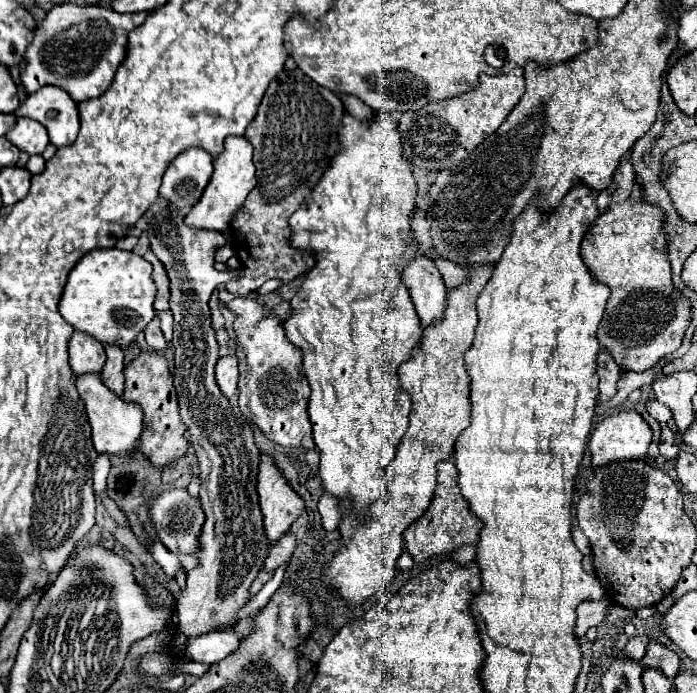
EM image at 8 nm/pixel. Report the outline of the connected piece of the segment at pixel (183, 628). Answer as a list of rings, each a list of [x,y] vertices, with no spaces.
[[[167,205],[147,225],[149,235],[149,249],[155,257],[163,263],[169,285],[171,285],[171,313],[173,313],[173,349],[175,349],[175,389],[179,395],[179,409],[183,423],[189,429],[191,443],[199,457],[201,467],[201,503],[203,511],[207,513],[207,521],[203,525],[201,541],[203,549],[199,551],[199,567],[187,571],[187,589],[177,599],[177,613],[179,613],[179,631],[187,637],[199,637],[215,629],[229,629],[237,625],[237,611],[249,603],[249,587],[257,577],[263,561],[269,553],[267,535],[263,529],[263,513],[257,501],[257,465],[259,465],[259,449],[253,441],[253,429],[247,421],[243,421],[233,409],[231,403],[223,397],[215,383],[215,363],[219,359],[219,345],[215,341],[215,331],[211,329],[211,313],[209,313],[209,297],[217,285],[225,285],[227,281],[239,278],[243,269],[233,271],[215,271],[213,255],[219,247],[227,245],[229,239],[223,237],[219,231],[207,231],[185,225],[185,215],[181,211],[173,211],[173,205]]]

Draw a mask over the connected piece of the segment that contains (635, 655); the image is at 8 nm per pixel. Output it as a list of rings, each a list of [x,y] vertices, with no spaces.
[[[639,635],[639,637],[631,637],[629,643],[625,645],[625,653],[629,659],[633,661],[641,661],[641,657],[645,655],[645,649],[647,649],[647,643],[649,639],[645,635]]]

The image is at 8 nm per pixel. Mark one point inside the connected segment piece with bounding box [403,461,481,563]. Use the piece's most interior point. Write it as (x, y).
(448, 524)

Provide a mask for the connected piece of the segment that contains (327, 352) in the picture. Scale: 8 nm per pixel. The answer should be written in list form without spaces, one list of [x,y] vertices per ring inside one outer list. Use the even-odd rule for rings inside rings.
[[[381,111],[369,121],[361,121],[361,119],[355,119],[353,115],[345,113],[341,117],[341,127],[339,127],[339,145],[341,145],[341,149],[339,149],[337,157],[333,157],[329,161],[329,169],[323,173],[323,177],[319,179],[315,189],[303,201],[301,209],[295,211],[293,217],[289,219],[291,247],[299,249],[299,251],[311,251],[315,255],[315,265],[309,271],[307,279],[301,283],[295,297],[291,299],[293,315],[283,327],[285,327],[289,343],[293,343],[303,353],[303,371],[305,371],[309,387],[311,387],[307,413],[309,413],[309,421],[313,425],[313,441],[315,441],[319,457],[321,457],[321,465],[319,465],[321,471],[319,473],[321,473],[321,479],[323,479],[323,487],[325,487],[327,493],[331,493],[335,497],[351,497],[359,517],[365,517],[367,507],[375,499],[379,499],[385,491],[385,467],[393,461],[397,445],[399,445],[399,441],[401,441],[401,437],[403,437],[403,433],[407,431],[407,425],[409,425],[411,401],[409,401],[409,393],[399,383],[397,369],[399,369],[399,365],[403,365],[405,361],[411,359],[411,353],[421,343],[421,335],[423,335],[419,315],[415,313],[415,307],[413,307],[411,297],[409,297],[409,289],[401,281],[401,271],[417,255],[417,249],[413,247],[413,231],[411,231],[411,225],[409,225],[413,213],[417,211],[417,203],[415,203],[417,185],[415,185],[409,161],[403,159],[403,155],[401,155],[401,139],[399,139],[399,131],[397,131],[397,121],[391,117],[391,113]]]

